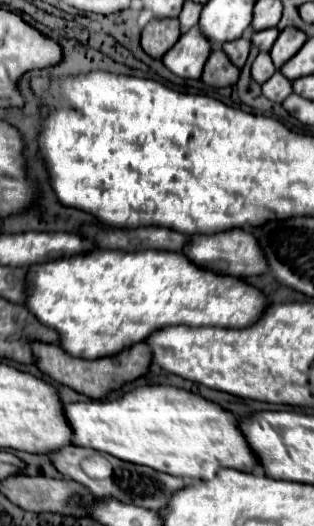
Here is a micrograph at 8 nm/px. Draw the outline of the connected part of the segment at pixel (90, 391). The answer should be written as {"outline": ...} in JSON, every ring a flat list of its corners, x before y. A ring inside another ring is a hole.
{"outline":[[35,342,33,352,37,356,37,366,41,368,41,372,49,374,55,382,65,384,93,400,105,398,111,390,119,390,125,382,133,382,133,380,145,376,149,372,151,358,153,358,153,356,149,356,149,348,145,348,145,344,135,344,131,350,127,350,123,354,117,354,111,358,99,358,99,360,73,358,57,344,43,344,43,342]]}

